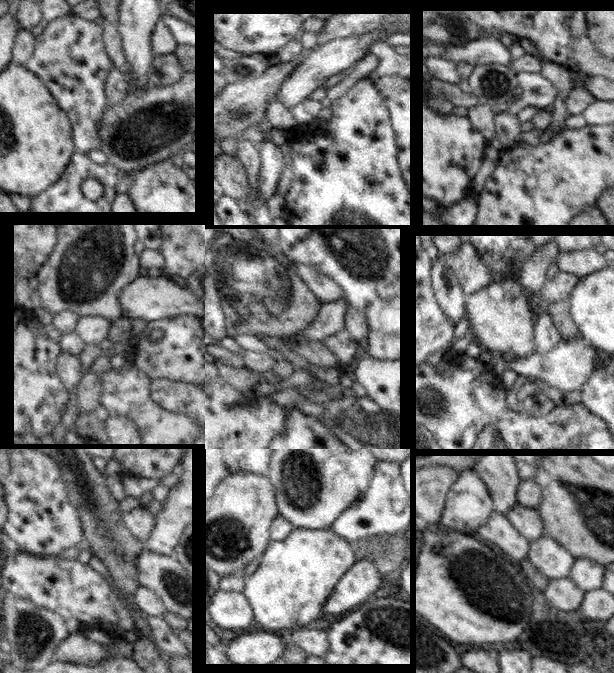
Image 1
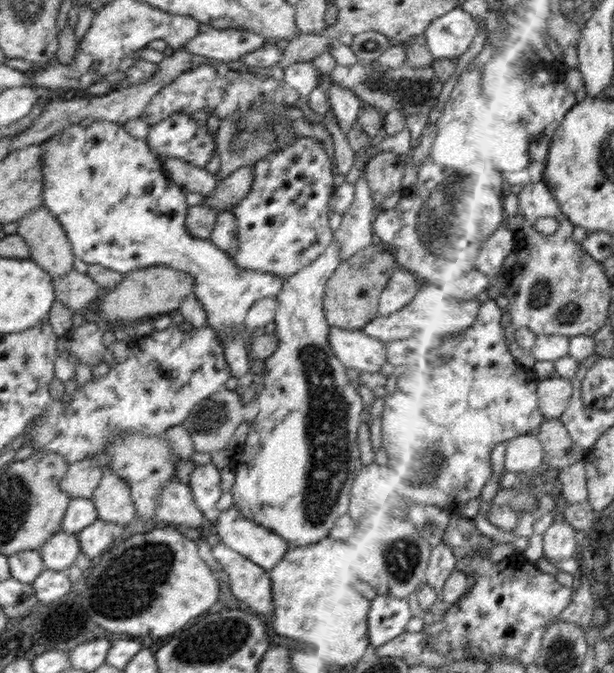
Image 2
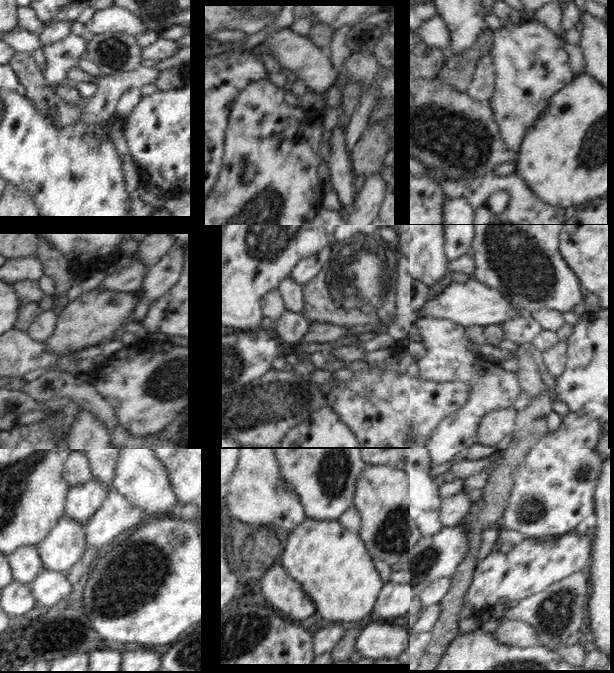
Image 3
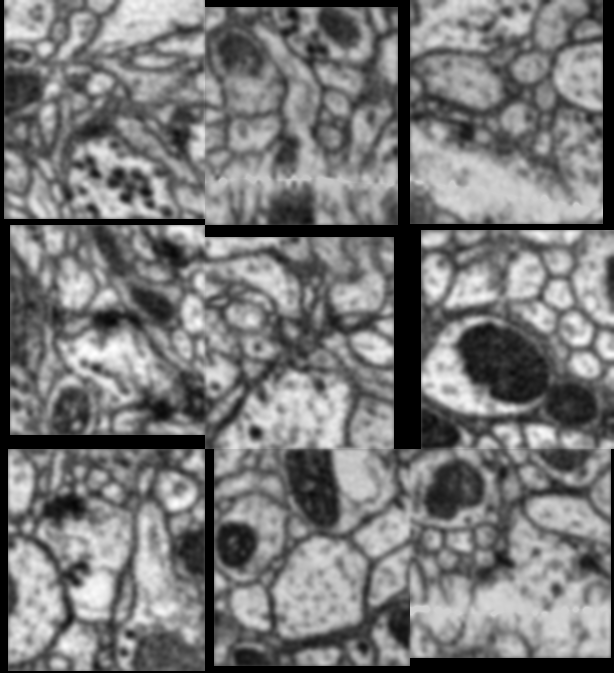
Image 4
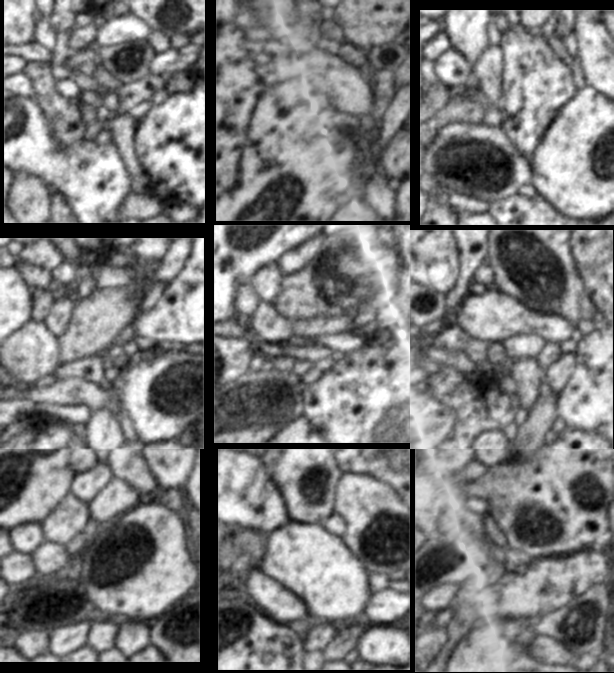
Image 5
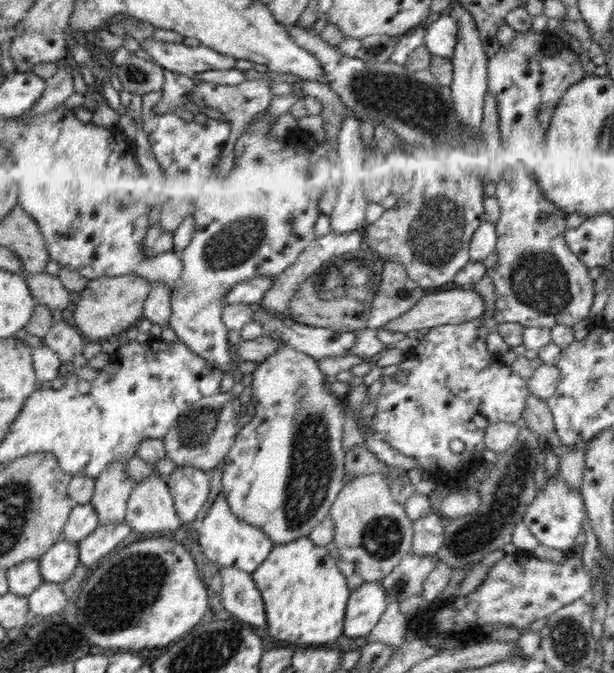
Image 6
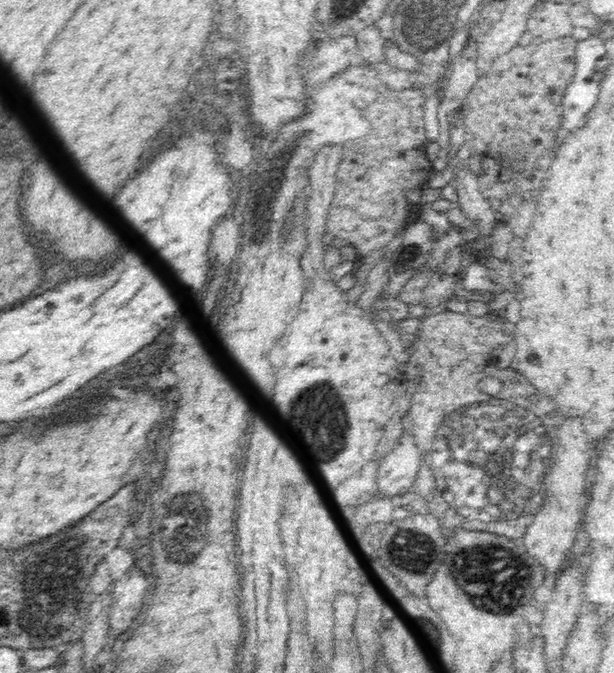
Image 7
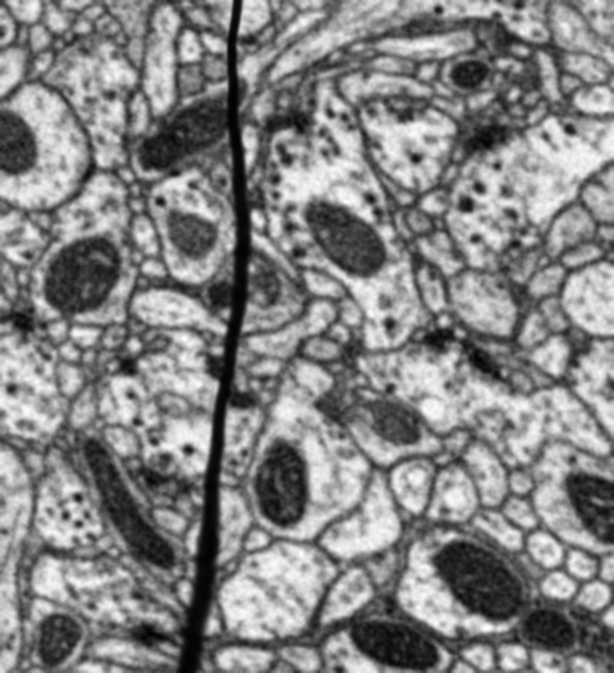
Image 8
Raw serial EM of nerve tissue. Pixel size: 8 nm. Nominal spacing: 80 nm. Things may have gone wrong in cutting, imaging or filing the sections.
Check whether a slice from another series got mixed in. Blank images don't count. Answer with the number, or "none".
7

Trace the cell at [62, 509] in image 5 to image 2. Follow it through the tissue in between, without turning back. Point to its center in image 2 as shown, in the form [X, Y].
[61, 550]

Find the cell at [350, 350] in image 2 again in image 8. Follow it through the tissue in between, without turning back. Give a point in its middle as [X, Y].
[322, 313]

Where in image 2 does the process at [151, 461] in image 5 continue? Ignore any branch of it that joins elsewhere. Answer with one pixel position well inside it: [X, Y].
[205, 482]

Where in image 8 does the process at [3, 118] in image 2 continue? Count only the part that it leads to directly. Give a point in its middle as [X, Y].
[598, 101]

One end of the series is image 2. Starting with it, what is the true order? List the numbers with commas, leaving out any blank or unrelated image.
2, 4, 6, 8, 1, 3, 5

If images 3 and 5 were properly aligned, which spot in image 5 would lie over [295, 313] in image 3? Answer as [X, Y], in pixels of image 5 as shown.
[277, 310]

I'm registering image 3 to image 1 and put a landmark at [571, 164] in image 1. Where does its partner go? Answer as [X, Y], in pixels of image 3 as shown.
[33, 141]

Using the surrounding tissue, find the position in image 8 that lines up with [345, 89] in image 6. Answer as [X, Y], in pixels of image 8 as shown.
[256, 87]

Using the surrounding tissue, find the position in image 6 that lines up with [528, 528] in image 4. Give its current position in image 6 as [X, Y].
[473, 323]

